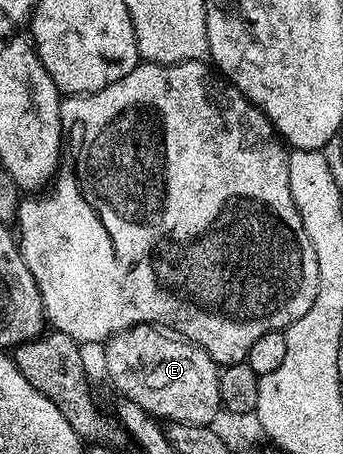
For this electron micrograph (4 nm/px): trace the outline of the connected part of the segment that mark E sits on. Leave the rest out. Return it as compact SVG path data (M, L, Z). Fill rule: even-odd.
M138 324L112 336L106 341L103 350L107 376L123 400L137 402L137 406L144 408L148 416L163 422L189 422L208 426L216 423L215 415L221 412L221 368L213 362L213 358L209 358L209 354L205 354L205 350L190 340L168 334L154 324Z

